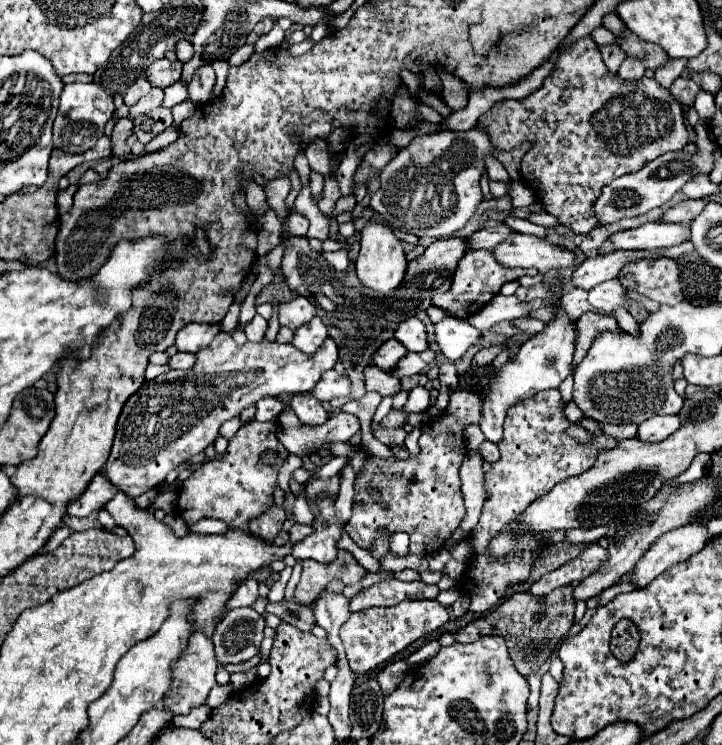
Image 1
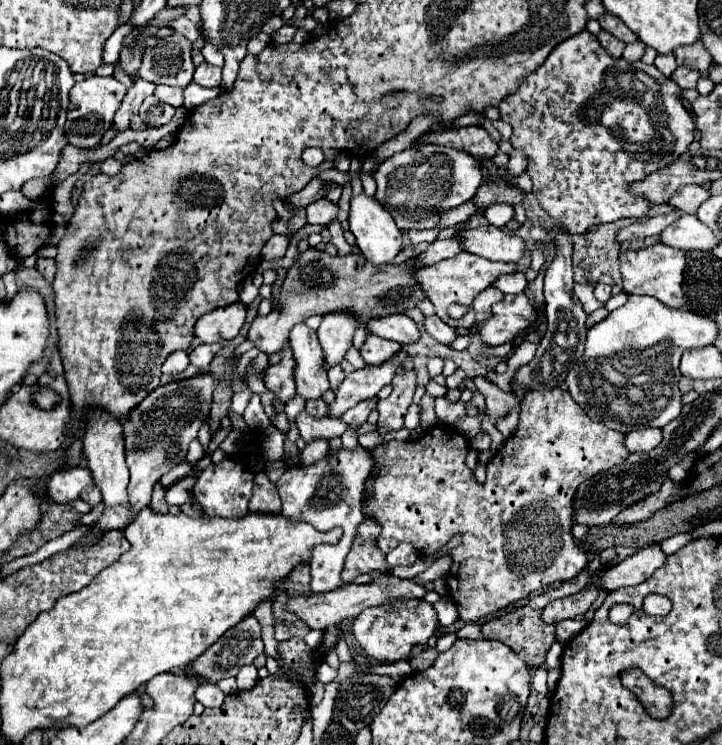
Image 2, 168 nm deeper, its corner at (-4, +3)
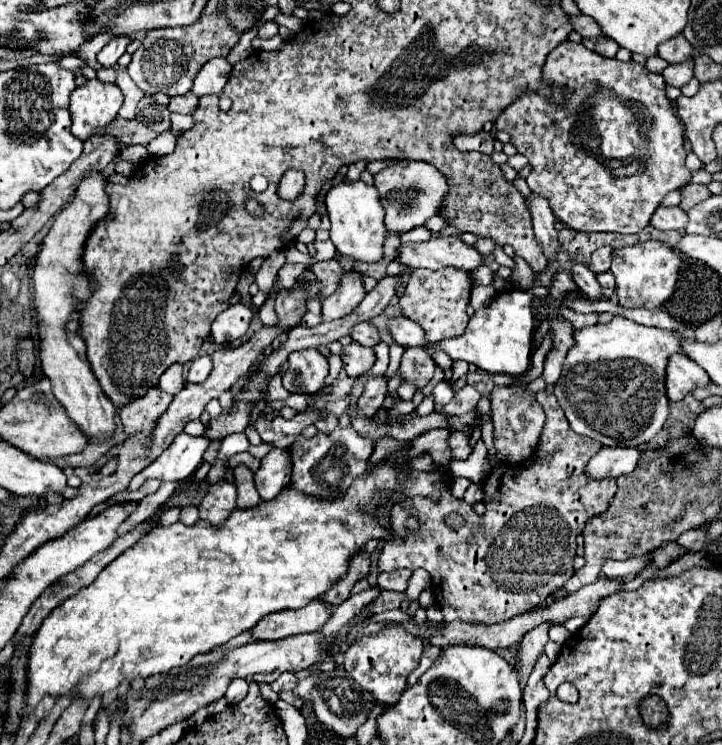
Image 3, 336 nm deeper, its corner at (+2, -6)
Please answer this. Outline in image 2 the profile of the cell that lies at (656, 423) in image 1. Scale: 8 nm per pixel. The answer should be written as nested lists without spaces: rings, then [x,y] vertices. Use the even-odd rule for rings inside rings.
[[[643,427],[637,431],[631,431],[629,435],[625,435],[625,445],[627,449],[633,451],[651,451],[655,449],[663,439],[663,431],[657,427]]]

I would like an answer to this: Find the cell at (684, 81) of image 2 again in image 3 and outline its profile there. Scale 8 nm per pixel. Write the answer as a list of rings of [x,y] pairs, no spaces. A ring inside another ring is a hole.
[[[693,60],[679,62],[679,64],[669,64],[663,70],[663,78],[669,86],[681,88],[683,82],[689,82],[689,78],[693,78]]]

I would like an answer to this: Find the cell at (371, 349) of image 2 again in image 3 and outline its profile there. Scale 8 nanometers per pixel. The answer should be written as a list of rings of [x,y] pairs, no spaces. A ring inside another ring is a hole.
[[[351,342],[349,346],[343,346],[339,356],[343,360],[343,370],[347,372],[347,376],[363,376],[375,364],[373,348],[365,348],[357,342]]]

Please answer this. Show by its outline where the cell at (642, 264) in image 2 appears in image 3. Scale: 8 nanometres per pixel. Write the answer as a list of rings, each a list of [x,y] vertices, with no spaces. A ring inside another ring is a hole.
[[[657,240],[639,242],[635,246],[625,246],[613,250],[611,272],[615,276],[615,292],[619,296],[619,304],[625,308],[659,308],[675,290],[675,282],[679,276],[681,258],[673,254],[669,246]]]

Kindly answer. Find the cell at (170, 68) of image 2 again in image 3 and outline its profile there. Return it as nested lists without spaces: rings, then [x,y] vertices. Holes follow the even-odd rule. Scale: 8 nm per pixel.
[[[203,14],[201,20],[191,26],[157,28],[147,32],[141,46],[133,54],[127,70],[131,80],[145,94],[159,94],[159,92],[165,92],[169,96],[187,94],[201,66],[215,56],[227,56],[231,48],[239,42],[239,38],[241,34],[231,26],[225,14]]]

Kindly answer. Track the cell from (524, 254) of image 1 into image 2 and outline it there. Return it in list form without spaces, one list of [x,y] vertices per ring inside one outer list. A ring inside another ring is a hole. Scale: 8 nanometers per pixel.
[[[499,227],[465,229],[465,231],[459,231],[457,235],[463,237],[463,241],[467,241],[469,253],[475,253],[491,261],[517,263],[523,259],[525,253],[529,253],[527,243],[519,235],[503,231]]]

